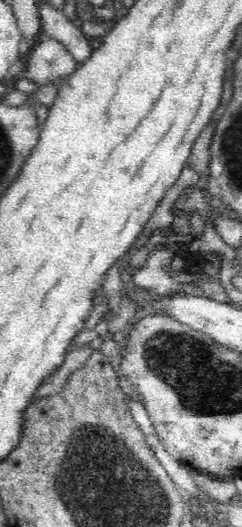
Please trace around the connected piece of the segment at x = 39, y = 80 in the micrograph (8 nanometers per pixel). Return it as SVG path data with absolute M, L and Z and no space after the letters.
M41 37L31 50L26 66L19 67L17 71L20 77L26 77L42 88L71 75L79 64L64 44L54 38Z

